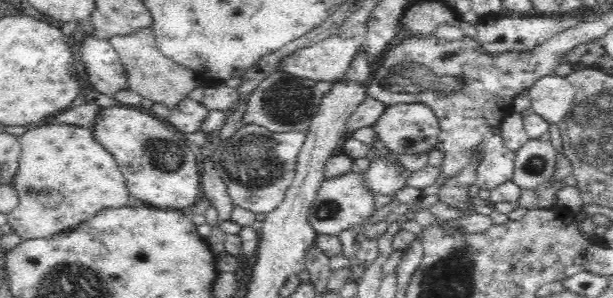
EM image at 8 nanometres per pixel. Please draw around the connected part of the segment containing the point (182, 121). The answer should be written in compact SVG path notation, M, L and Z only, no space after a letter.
M187 98L174 109L167 111L163 104L154 103L153 116L158 119L167 119L176 130L182 134L196 133L200 131L202 123L208 117L210 110L202 103Z

